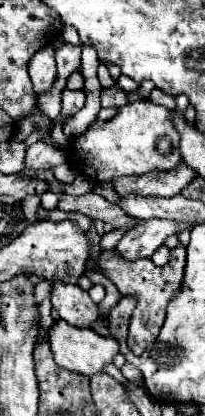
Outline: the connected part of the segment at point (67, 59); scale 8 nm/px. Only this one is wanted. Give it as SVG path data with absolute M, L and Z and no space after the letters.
M67 43L65 47L61 47L61 51L55 53L55 59L57 59L57 83L65 85L69 75L81 65L81 47Z

